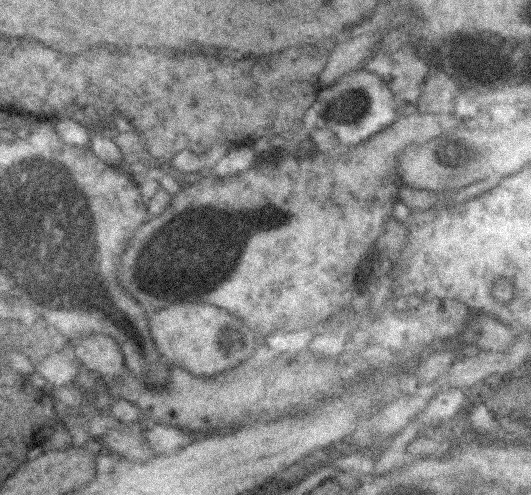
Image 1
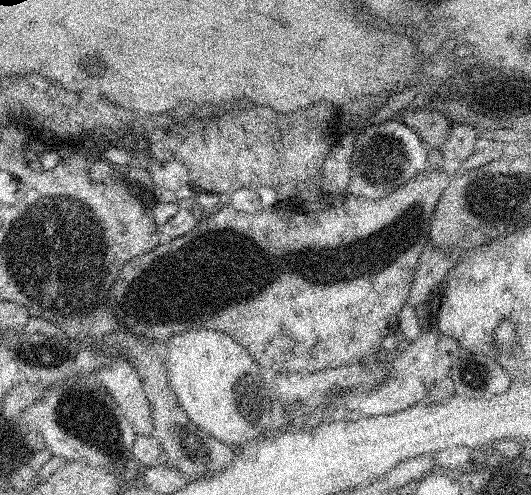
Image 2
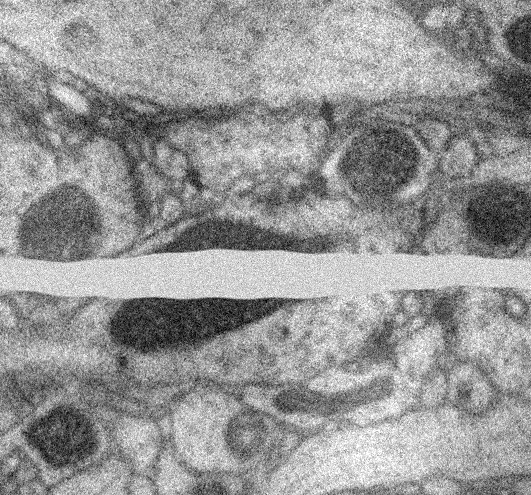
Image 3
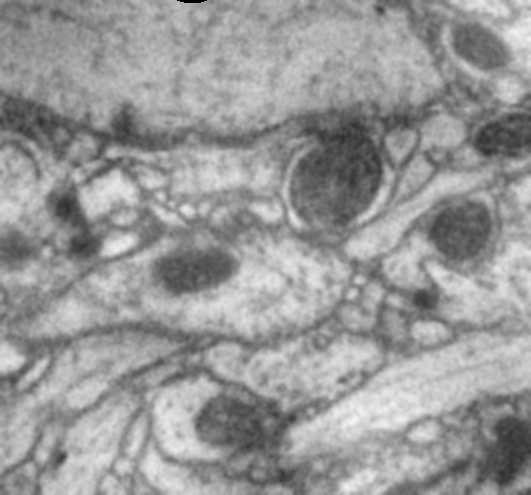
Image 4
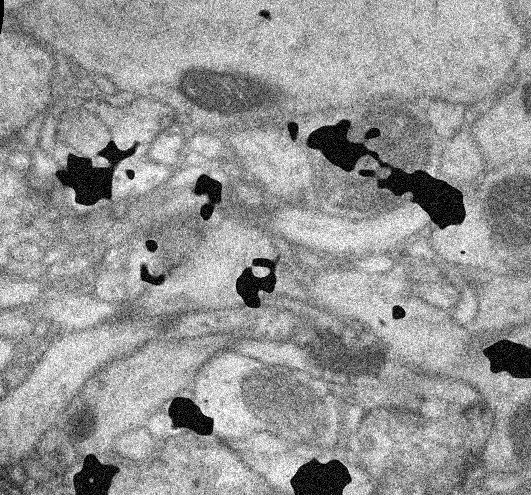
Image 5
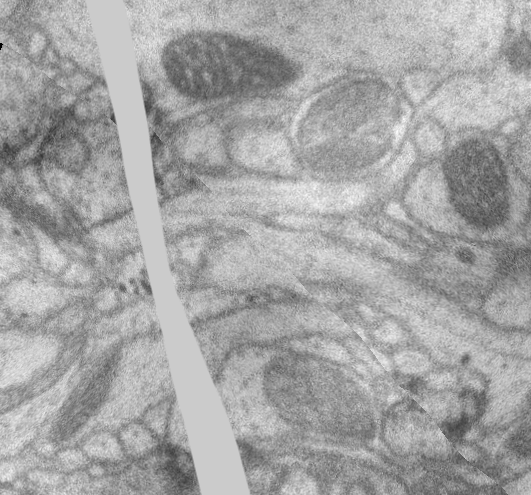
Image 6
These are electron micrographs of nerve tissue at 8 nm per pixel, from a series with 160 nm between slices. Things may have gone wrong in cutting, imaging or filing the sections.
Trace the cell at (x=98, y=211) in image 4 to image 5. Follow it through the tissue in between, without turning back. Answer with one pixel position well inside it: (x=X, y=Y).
(x=169, y=145)

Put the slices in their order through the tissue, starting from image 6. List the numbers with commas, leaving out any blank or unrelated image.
6, 5, 4, 3, 2, 1

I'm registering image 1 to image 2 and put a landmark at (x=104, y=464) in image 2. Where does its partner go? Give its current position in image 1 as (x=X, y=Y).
(x=101, y=426)

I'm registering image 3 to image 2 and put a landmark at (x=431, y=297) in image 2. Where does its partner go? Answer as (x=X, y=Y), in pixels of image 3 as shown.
(x=425, y=313)

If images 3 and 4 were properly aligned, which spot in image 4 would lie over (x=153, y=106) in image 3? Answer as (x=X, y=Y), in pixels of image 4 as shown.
(x=84, y=119)

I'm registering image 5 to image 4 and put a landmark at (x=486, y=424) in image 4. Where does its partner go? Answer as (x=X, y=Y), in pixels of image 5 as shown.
(x=509, y=407)

